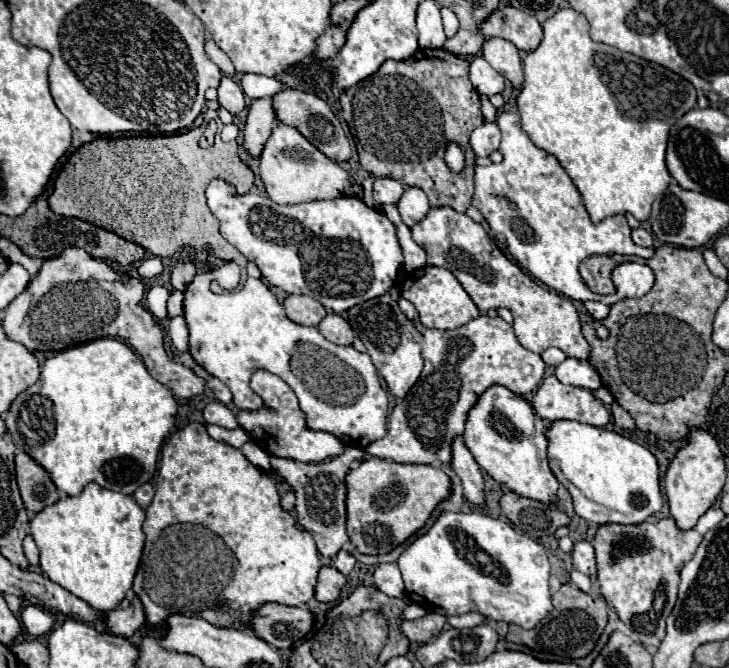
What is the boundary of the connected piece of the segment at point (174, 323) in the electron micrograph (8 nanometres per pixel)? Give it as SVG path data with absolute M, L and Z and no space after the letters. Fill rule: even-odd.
M174 317L168 327L168 335L178 351L188 351L188 327L182 317Z

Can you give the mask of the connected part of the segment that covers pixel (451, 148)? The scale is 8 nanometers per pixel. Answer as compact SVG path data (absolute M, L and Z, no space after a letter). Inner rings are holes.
M450 143L446 149L446 163L452 171L460 171L464 168L464 152L460 149L460 145Z

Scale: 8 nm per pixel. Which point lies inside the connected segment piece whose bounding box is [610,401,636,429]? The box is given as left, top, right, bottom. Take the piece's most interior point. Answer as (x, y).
(621, 418)

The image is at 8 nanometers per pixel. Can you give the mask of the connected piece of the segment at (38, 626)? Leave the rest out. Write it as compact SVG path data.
M24 605L20 613L20 621L26 627L30 635L42 635L48 633L54 627L54 619L48 611L36 607L36 605Z

